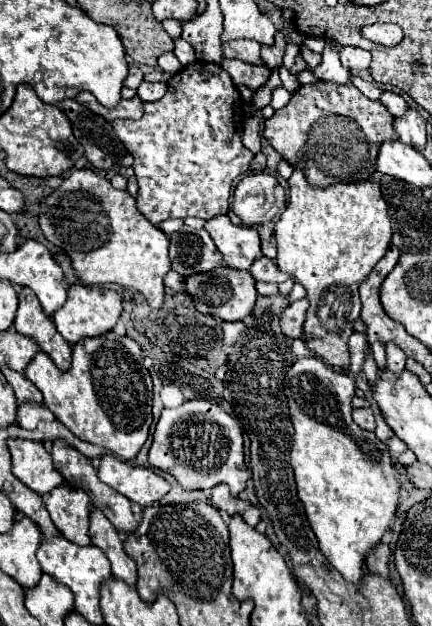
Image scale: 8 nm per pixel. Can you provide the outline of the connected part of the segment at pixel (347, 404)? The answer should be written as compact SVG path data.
M315 356L299 358L295 368L287 372L285 396L295 428L291 466L295 472L297 494L307 512L307 520L319 540L319 550L329 556L329 562L341 572L347 582L359 586L365 576L365 558L369 556L369 552L373 552L373 548L381 544L385 532L395 522L395 514L399 508L401 482L397 478L389 448L373 432L361 430L351 420L351 398L355 396L353 374L335 372L329 364Z

